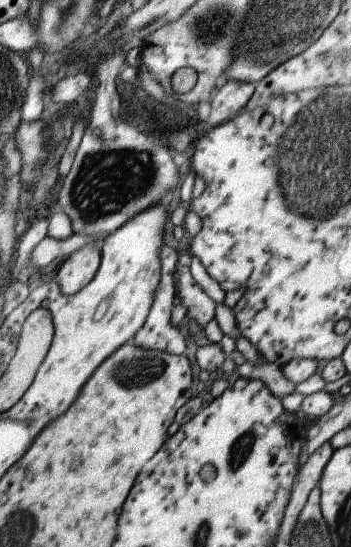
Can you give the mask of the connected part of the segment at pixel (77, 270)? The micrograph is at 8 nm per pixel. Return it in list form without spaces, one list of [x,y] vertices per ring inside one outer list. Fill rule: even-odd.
[[[93,242],[64,260],[57,274],[64,294],[81,291],[97,275],[102,262],[100,245]]]

